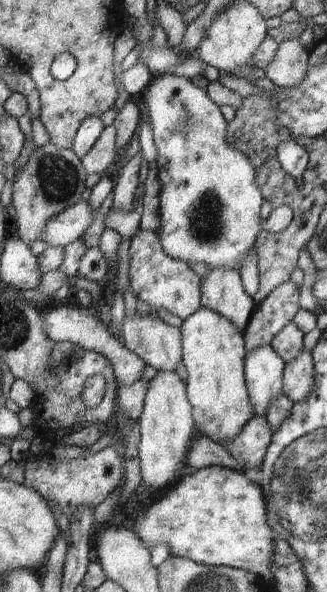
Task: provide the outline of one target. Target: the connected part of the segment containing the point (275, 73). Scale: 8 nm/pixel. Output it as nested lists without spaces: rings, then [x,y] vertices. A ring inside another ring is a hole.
[[[289,39],[279,43],[272,61],[263,69],[266,77],[280,88],[293,88],[306,75],[309,53],[300,40]]]

